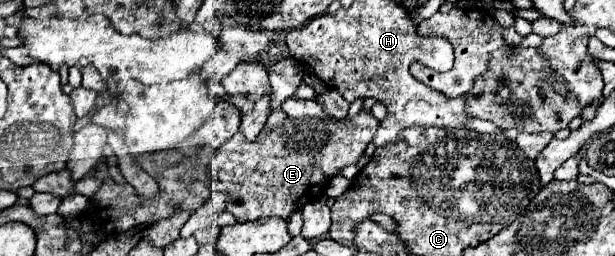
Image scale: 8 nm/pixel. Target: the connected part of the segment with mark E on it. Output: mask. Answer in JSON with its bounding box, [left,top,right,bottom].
[209,112,379,222]

